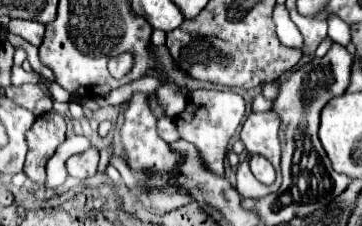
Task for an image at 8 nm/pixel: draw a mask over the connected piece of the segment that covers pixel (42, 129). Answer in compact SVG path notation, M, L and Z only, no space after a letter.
M49 111L37 117L37 121L27 133L29 151L27 151L23 173L37 185L43 185L45 163L63 141L65 141L65 119L61 115Z

